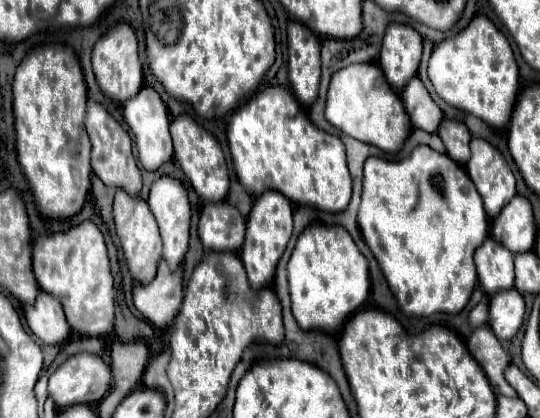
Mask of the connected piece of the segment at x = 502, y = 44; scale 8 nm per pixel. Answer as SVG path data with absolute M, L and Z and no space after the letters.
M474 16L462 32L444 38L434 46L428 64L428 78L446 104L474 114L492 128L508 126L520 88L518 66L508 38L486 16Z

